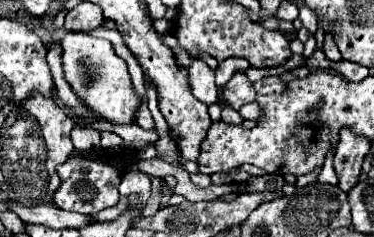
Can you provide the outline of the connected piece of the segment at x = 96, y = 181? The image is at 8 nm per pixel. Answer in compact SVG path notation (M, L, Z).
M71 153L69 161L57 167L57 173L61 175L61 187L53 195L53 203L65 211L77 211L85 215L95 215L101 209L113 207L119 201L119 183L121 175L127 169L127 163L117 157L117 159L107 159L107 161L95 161L91 155L85 153Z

